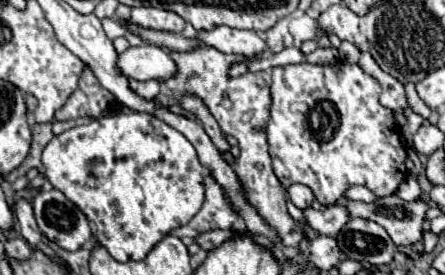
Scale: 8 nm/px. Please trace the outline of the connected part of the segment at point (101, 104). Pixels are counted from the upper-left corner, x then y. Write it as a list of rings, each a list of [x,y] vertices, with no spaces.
[[[85,65],[77,89],[67,99],[67,103],[55,113],[55,119],[57,121],[79,119],[79,117],[99,119],[105,111],[111,111],[111,107],[115,107],[115,97],[99,85],[89,65]]]

